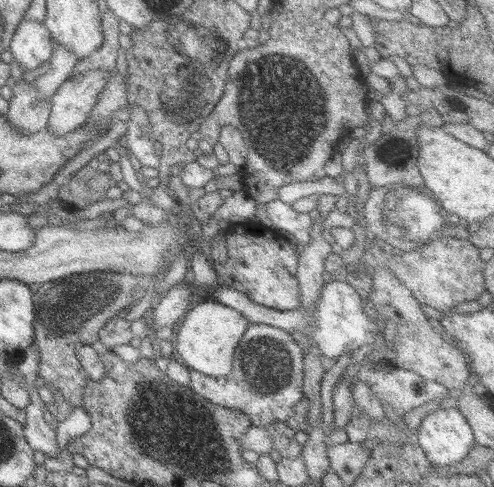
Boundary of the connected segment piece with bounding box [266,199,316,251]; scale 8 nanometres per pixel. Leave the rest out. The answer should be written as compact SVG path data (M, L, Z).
M278 199L270 201L266 207L266 217L278 229L278 232L288 232L298 240L298 251L301 251L309 242L312 224L316 222L312 220L308 212L298 214L291 205L284 204Z

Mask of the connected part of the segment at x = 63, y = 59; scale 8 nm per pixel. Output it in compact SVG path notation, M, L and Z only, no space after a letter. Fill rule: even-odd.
M59 45L48 62L50 62L50 68L34 81L35 88L45 98L50 98L56 92L56 89L72 76L71 72L76 66L78 58L71 54L66 46Z

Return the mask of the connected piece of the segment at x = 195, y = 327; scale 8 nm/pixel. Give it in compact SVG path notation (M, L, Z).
M207 299L189 310L182 318L180 325L175 328L173 336L174 357L188 369L202 375L221 377L232 370L234 352L242 335L249 327L249 322L241 312L228 305Z

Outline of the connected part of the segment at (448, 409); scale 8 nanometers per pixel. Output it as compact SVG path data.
M452 402L440 406L421 420L415 441L420 445L433 466L442 467L460 464L475 445L475 438L470 425Z

